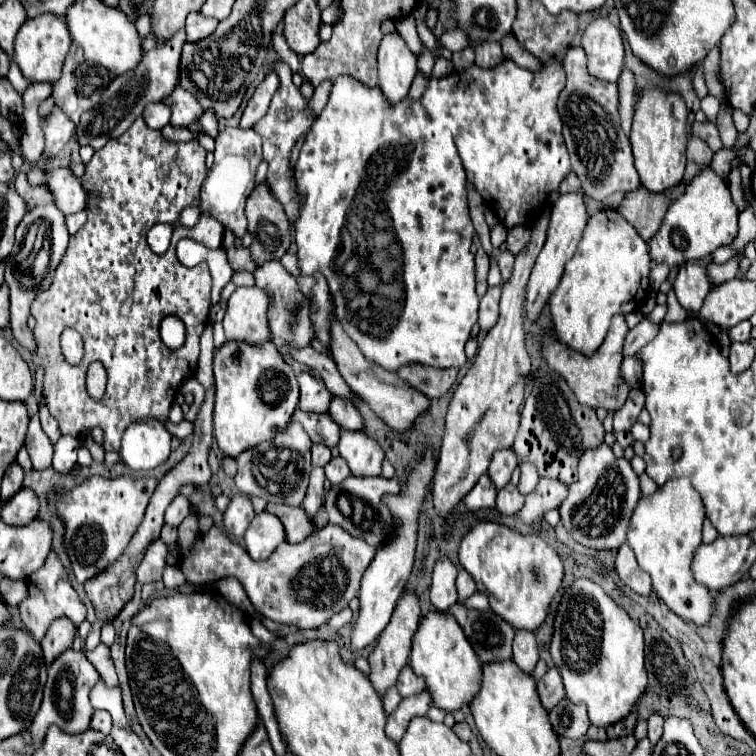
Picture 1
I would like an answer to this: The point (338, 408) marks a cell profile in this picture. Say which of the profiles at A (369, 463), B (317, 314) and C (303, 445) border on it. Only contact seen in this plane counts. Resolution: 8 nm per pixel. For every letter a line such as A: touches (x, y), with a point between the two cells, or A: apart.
A: touches (353, 431)
B: apart
C: apart

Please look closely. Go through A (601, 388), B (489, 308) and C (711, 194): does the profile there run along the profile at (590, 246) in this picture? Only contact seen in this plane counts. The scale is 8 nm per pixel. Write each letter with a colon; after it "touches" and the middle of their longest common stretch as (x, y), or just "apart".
A: touches (600, 344)
B: apart
C: touches (649, 252)

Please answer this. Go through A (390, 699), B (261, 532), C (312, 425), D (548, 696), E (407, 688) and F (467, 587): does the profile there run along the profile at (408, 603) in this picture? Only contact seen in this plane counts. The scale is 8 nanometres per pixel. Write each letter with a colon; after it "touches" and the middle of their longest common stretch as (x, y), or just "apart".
A: touches (387, 688)
B: apart
C: apart
D: apart
E: touches (399, 673)
F: apart

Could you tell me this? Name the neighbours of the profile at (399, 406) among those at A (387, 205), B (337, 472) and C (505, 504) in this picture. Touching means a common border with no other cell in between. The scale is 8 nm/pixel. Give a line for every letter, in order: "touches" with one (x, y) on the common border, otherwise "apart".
A: touches (360, 349)
B: apart
C: apart

